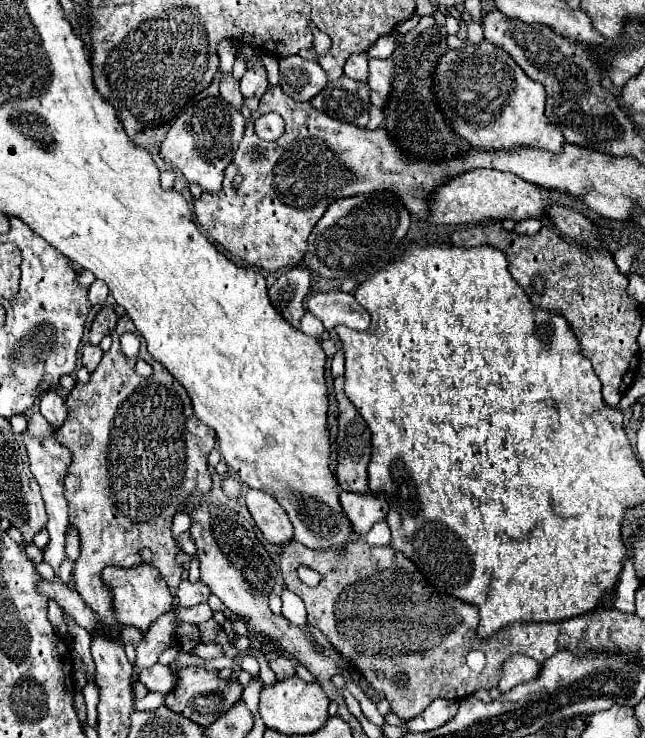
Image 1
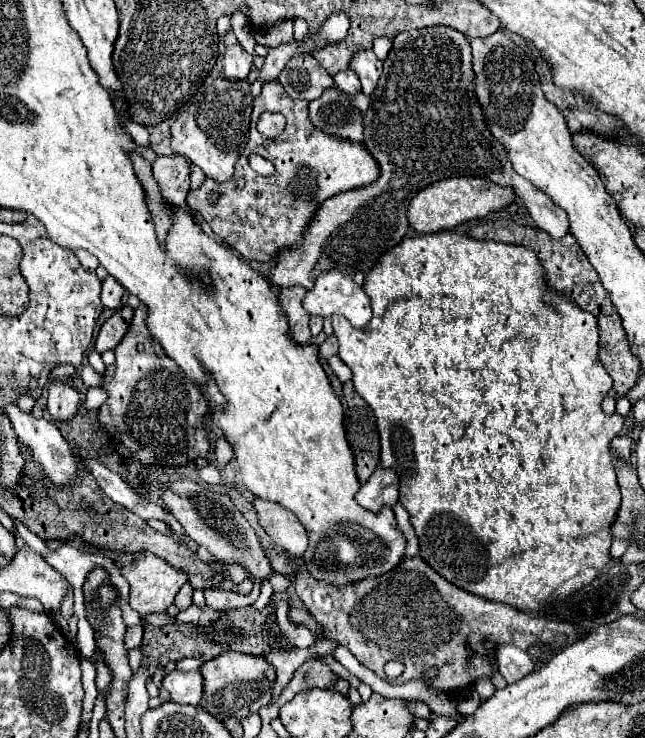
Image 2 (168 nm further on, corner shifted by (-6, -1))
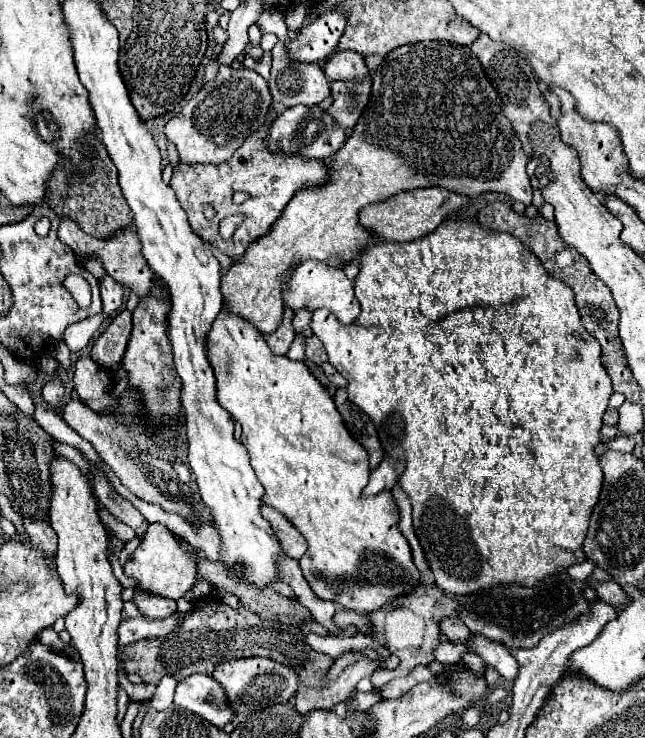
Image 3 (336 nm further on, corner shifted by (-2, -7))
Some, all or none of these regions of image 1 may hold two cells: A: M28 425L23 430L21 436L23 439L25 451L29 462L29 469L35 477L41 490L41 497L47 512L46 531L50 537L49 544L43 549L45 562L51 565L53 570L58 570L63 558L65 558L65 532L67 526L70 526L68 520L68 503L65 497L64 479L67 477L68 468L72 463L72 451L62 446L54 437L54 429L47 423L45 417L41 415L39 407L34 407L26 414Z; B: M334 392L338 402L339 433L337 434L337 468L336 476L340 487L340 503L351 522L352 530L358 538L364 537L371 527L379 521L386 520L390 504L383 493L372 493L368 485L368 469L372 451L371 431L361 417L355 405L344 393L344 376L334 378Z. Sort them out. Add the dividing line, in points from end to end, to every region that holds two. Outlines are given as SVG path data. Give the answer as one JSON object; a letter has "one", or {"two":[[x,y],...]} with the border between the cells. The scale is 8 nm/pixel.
{"A":{"two":[[26,429],[29,434],[36,438],[53,434]]},"B":{"two":[[340,490],[349,490],[356,493],[369,490]]}}

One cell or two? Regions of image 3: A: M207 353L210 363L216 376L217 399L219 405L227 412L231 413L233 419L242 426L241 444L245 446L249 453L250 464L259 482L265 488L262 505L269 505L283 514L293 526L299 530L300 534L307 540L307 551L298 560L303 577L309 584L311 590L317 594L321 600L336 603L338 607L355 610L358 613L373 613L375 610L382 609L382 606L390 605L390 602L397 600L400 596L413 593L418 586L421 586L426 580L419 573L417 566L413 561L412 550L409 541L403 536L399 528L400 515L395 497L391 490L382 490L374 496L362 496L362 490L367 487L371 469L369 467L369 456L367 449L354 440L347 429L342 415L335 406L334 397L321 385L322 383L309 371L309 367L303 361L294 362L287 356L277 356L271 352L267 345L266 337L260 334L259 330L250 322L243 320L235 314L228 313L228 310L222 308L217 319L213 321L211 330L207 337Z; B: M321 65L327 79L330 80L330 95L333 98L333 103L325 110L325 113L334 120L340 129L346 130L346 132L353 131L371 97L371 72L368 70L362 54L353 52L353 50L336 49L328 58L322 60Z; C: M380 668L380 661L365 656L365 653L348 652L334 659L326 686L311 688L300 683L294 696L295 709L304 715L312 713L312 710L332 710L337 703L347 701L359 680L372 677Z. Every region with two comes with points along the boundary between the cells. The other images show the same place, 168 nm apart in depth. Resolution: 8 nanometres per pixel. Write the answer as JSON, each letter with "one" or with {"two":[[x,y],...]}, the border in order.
{"A":"one","B":{"two":[[370,74],[363,78],[330,81]]},"C":"one"}

